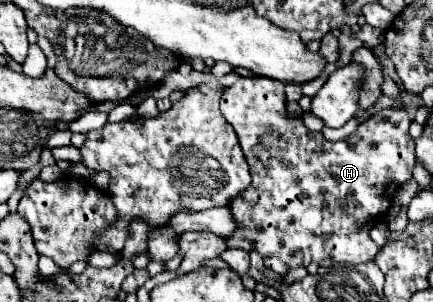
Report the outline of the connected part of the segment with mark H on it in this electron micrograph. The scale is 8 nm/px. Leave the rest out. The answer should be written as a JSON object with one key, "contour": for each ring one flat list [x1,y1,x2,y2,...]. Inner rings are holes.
{"contour":[[248,75,230,87,224,87,220,99,224,119,234,127,240,147,248,149,248,165,252,169,250,187,230,201,230,211,238,223,234,235,228,237,228,247,258,251,266,267,276,275,286,275,294,267,308,267,316,261,322,267,336,263,368,263,376,257,376,243,368,237,376,217,388,211,394,191,412,177,416,155,412,155,412,139,408,135,410,115,406,109,384,109,362,123,352,135,342,141,326,141,320,133,308,131,300,119,292,119,286,111,284,85,276,79]]}

